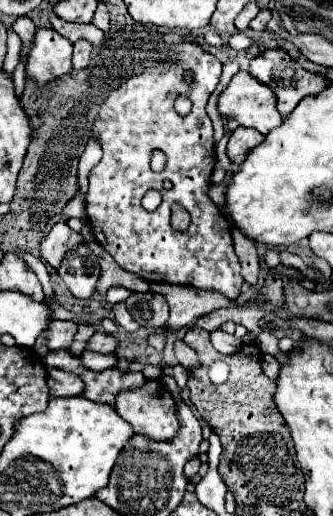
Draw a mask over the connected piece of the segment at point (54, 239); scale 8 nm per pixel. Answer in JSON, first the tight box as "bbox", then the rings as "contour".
{"bbox":[40,222,82,268],"contour":[[[58,222],[54,224],[54,228],[50,230],[50,234],[40,242],[40,256],[52,266],[58,268],[64,254],[68,250],[72,250],[74,246],[82,244],[82,234],[74,232],[66,222]]]}

